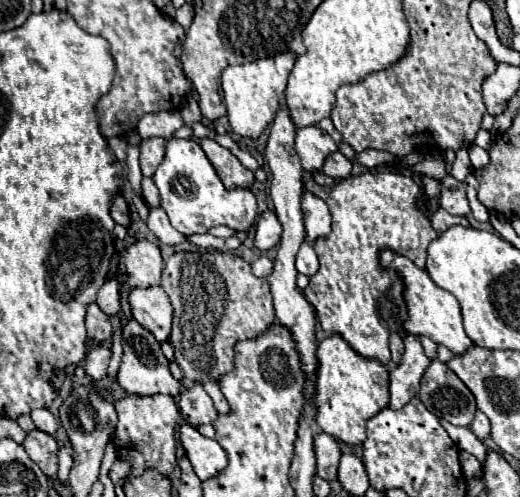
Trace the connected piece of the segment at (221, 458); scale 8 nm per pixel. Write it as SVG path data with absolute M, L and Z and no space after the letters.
M182 424L178 428L178 434L180 434L184 454L190 460L190 464L200 480L208 480L226 468L226 464L228 464L226 452L220 448L220 444L216 440L202 436L190 424Z

